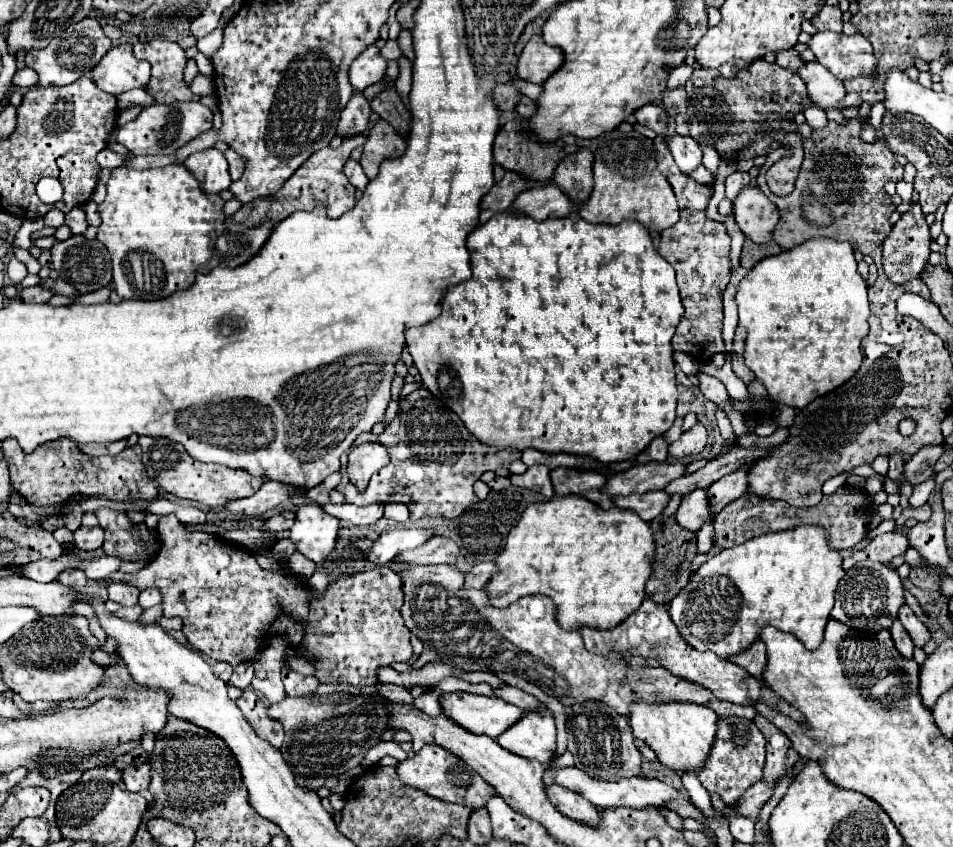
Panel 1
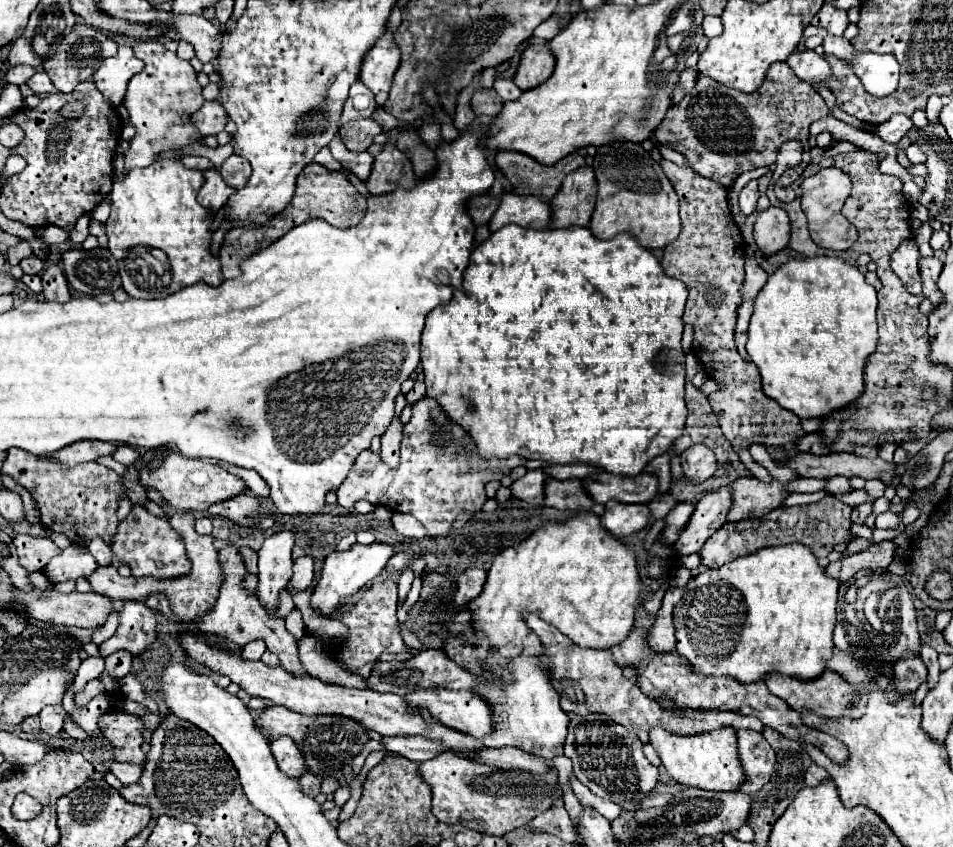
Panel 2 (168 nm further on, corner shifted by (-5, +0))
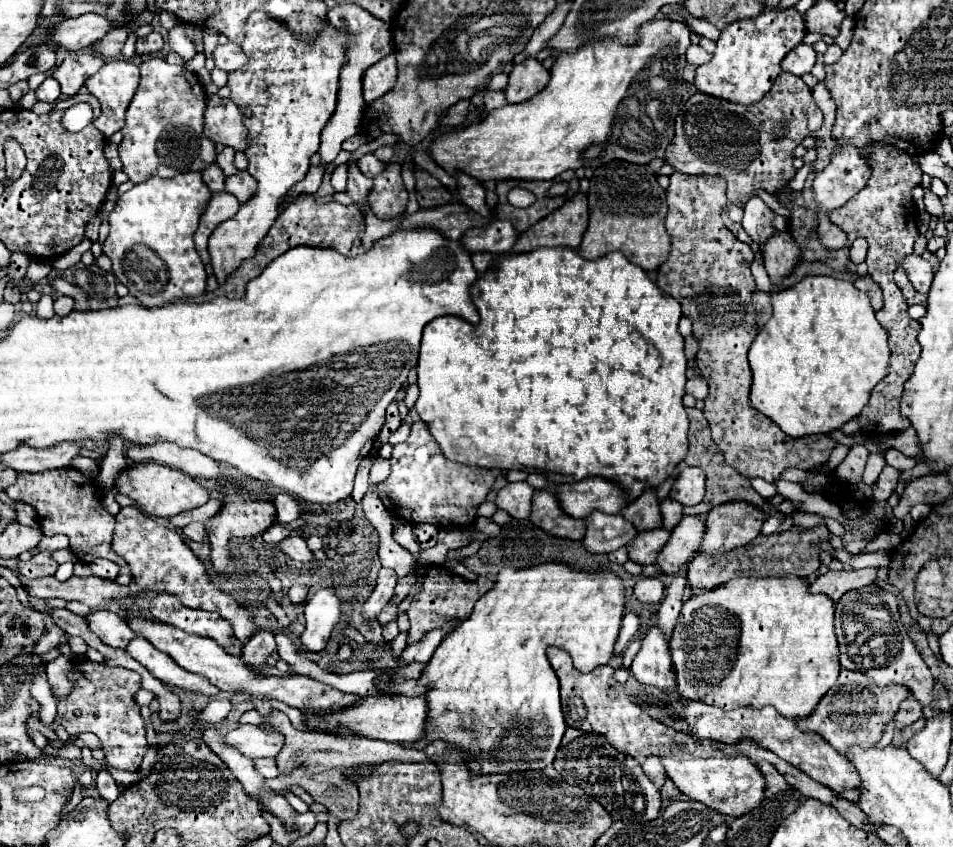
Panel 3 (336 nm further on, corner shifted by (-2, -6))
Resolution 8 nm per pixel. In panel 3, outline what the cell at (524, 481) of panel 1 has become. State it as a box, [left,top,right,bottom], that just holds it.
[495,482,533,520]

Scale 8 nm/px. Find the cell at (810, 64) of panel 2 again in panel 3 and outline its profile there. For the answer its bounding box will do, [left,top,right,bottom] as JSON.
[781,44,817,76]

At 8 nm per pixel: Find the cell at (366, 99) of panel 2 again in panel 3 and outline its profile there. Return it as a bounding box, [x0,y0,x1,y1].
[359,154,385,178]

